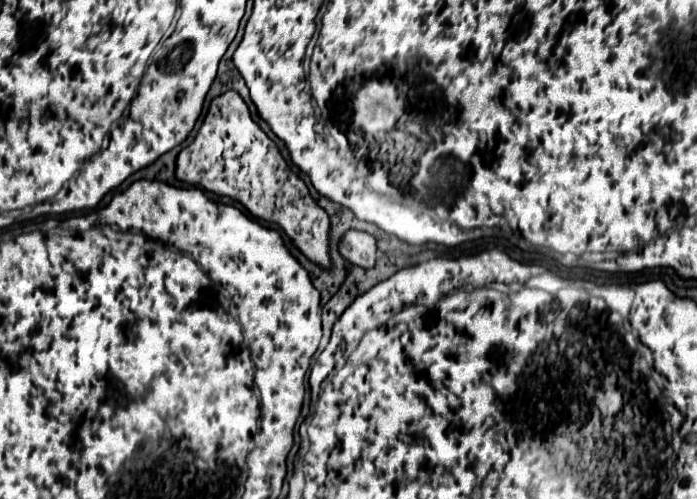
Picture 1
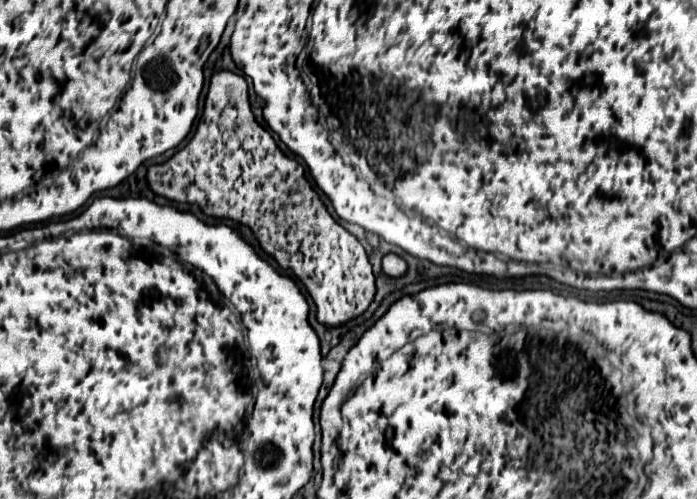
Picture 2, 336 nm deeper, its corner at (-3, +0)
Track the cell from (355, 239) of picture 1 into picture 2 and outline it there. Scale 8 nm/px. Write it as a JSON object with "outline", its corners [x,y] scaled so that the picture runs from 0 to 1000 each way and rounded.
{"outline":[[[552,509],[549,513],[549,545],[555,553],[570,557],[570,553],[578,553],[581,541],[584,541],[584,525],[578,517],[572,517],[570,509]]]}

